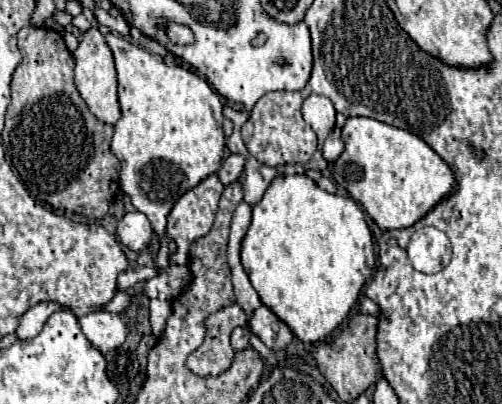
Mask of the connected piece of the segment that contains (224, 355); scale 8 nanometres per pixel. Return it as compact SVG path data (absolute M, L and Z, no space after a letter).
M239 304L211 314L207 320L207 336L187 358L187 368L197 376L217 376L225 372L233 360L230 336L235 326L247 326L247 314Z

